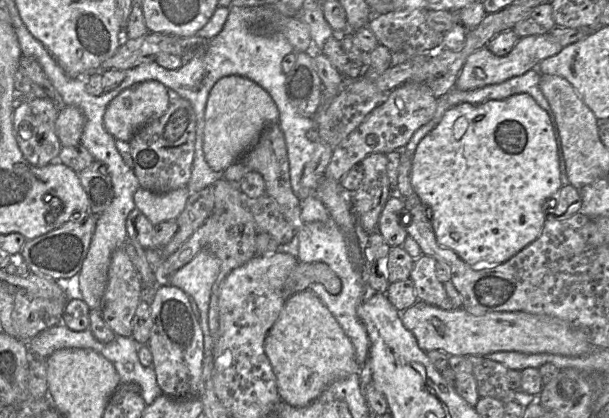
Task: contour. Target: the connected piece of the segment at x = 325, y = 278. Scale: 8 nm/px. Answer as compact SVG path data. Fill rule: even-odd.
M298 262L284 284L284 299L307 290L312 283L320 283L331 295L341 291L341 281L324 263Z

